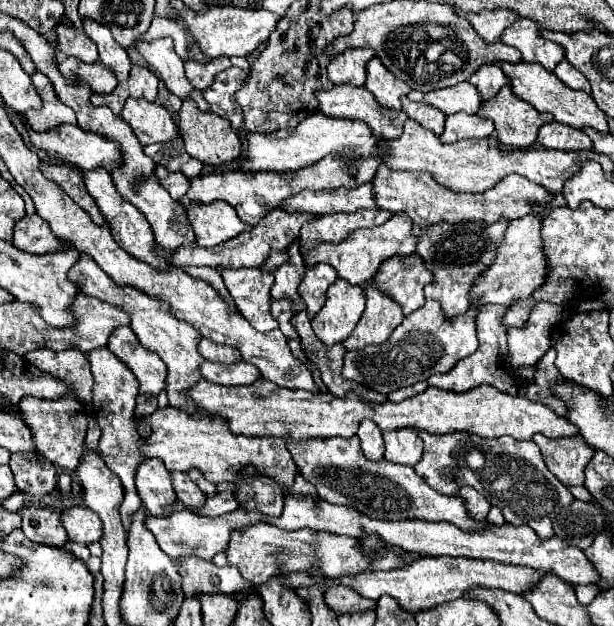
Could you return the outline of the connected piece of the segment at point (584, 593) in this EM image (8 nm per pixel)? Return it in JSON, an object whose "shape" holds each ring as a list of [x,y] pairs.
{"shape":[[[592,583],[590,585],[578,585],[578,587],[574,587],[574,591],[576,591],[576,597],[582,605],[590,605],[592,599],[598,595],[596,585],[592,585]]]}

